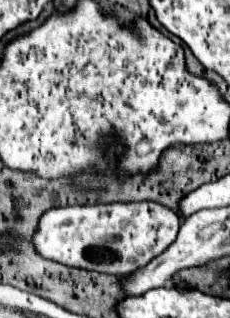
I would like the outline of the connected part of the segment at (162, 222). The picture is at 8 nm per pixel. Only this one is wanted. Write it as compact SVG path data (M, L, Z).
M152 201L52 207L40 217L38 229L32 235L32 245L44 259L120 277L160 255L176 239L178 227L178 215Z

